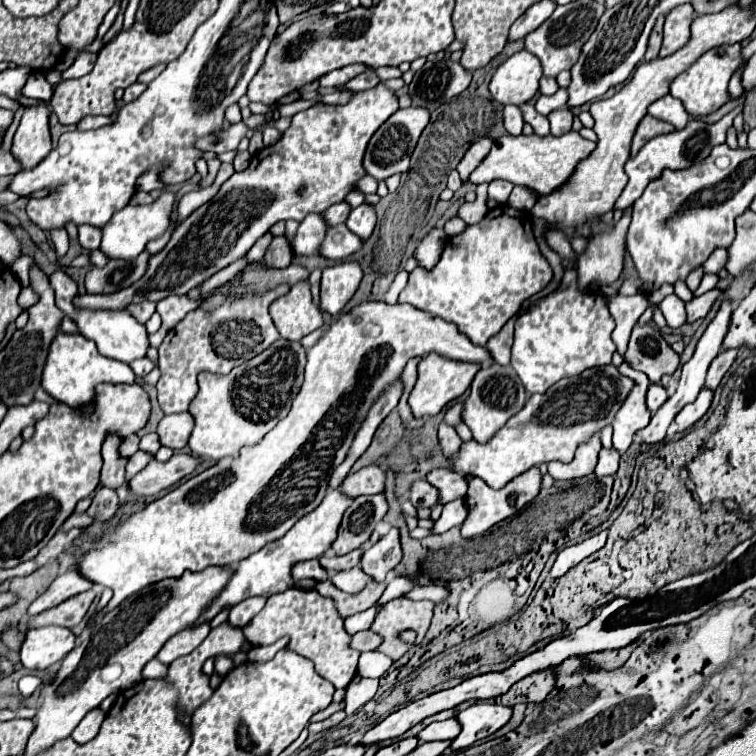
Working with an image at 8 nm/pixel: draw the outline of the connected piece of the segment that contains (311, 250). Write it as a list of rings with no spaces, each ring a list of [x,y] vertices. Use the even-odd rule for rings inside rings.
[[[310,214],[300,222],[294,240],[290,240],[290,248],[294,254],[298,256],[318,254],[318,246],[326,234],[326,224],[322,222],[324,220],[320,214]]]

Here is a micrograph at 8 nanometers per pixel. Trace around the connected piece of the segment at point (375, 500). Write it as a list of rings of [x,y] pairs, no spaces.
[[[384,494],[358,496],[344,512],[338,538],[334,540],[332,550],[340,556],[360,548],[374,532],[374,526],[384,518],[386,510],[388,510],[388,504]]]

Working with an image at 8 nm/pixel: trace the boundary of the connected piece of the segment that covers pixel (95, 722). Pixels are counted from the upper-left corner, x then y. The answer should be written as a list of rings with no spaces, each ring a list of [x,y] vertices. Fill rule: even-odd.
[[[99,707],[92,710],[92,712],[88,712],[88,714],[84,716],[84,720],[74,728],[74,732],[70,734],[70,738],[72,738],[74,742],[78,742],[78,744],[86,744],[86,742],[94,740],[94,736],[96,736],[98,730],[100,730],[100,724],[102,724],[104,716],[106,716],[106,714],[104,714]]]

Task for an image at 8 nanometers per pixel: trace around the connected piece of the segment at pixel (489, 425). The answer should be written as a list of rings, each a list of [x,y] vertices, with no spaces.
[[[500,364],[482,366],[482,370],[476,374],[470,386],[470,396],[462,406],[462,422],[472,430],[472,438],[482,444],[488,442],[508,422],[508,418],[512,418],[516,412],[524,408],[526,404],[524,392],[526,390],[512,366],[500,366]]]

